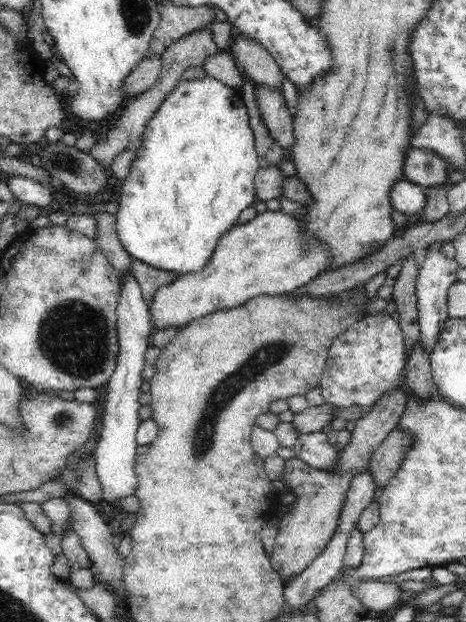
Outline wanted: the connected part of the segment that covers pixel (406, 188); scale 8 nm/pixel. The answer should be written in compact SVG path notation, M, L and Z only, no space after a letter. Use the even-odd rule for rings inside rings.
M398 179L398 181L394 181L394 185L388 191L388 200L390 200L393 210L412 215L420 212L422 205L426 203L426 196L424 196L421 186Z

